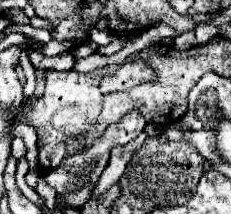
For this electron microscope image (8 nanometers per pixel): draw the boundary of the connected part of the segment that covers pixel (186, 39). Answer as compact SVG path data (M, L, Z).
M187 31L187 33L173 39L173 46L179 47L179 49L191 49L193 45L197 45L197 39L195 39L193 31Z

